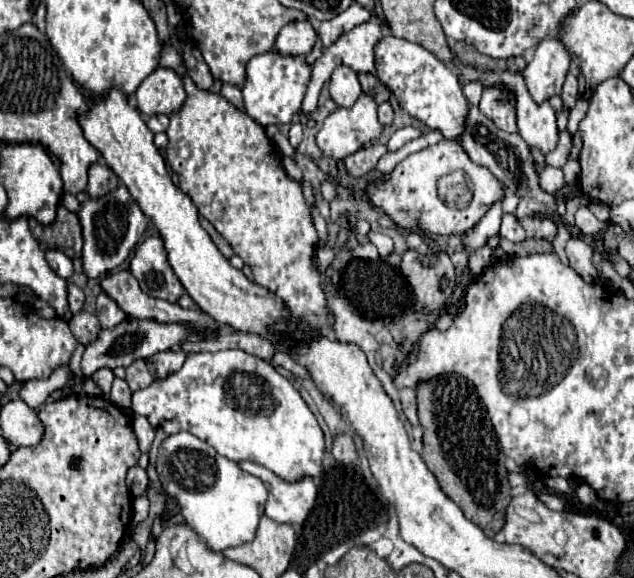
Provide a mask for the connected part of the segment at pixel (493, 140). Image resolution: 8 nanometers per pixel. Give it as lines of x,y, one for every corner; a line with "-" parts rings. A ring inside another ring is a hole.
473,106
467,116
467,128
461,138
461,146
475,164
491,170
491,174
497,180
501,180
505,188
515,188
515,194
519,196
519,206
515,216
523,218
533,214
557,214
557,196
545,192
539,186
539,174
535,170
535,160
531,156
531,150
517,132
509,134
499,130
487,116
479,112
479,108

